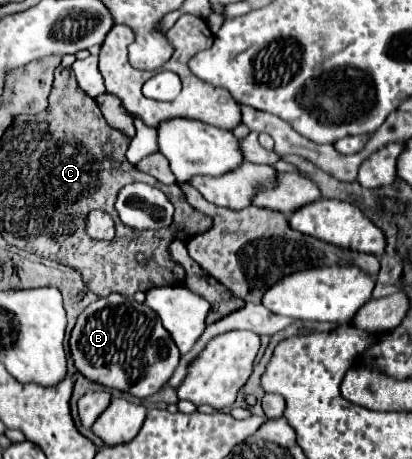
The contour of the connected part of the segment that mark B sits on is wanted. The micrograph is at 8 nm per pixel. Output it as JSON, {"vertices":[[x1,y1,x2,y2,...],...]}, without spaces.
{"vertices":[[121,294,99,298,79,314,77,324,71,330,69,350,77,372,89,382,127,392,135,398,147,398,161,390,181,356,175,342,169,338,169,332,163,328,161,318,157,318,149,306]]}

